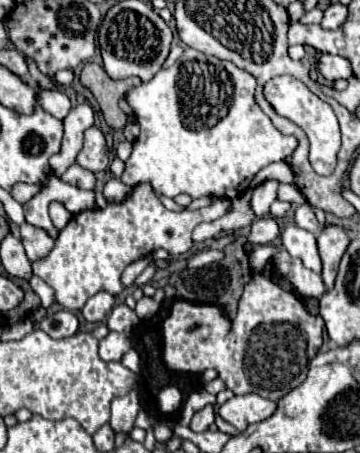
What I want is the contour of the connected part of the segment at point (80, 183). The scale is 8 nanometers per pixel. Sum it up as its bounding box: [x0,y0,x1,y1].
[60,164,96,190]

